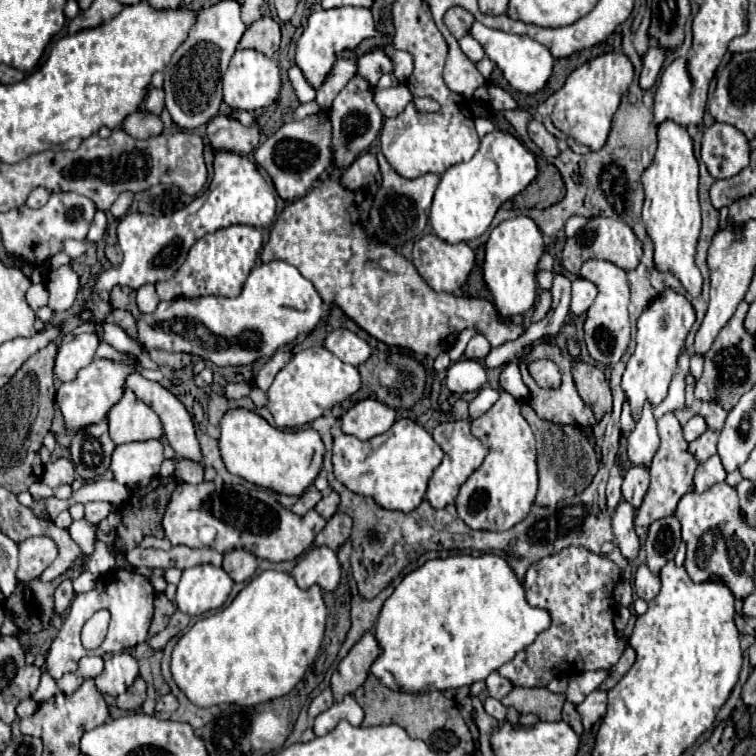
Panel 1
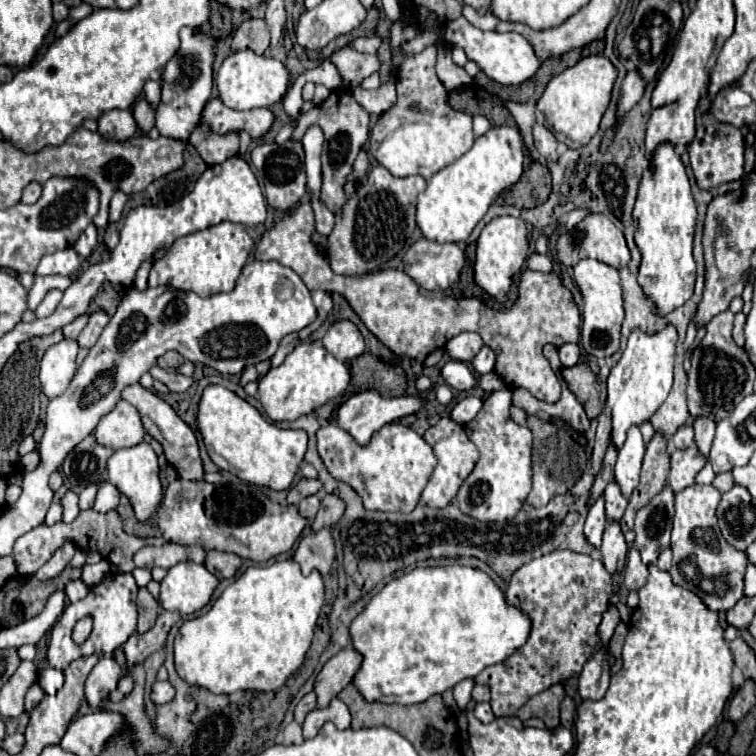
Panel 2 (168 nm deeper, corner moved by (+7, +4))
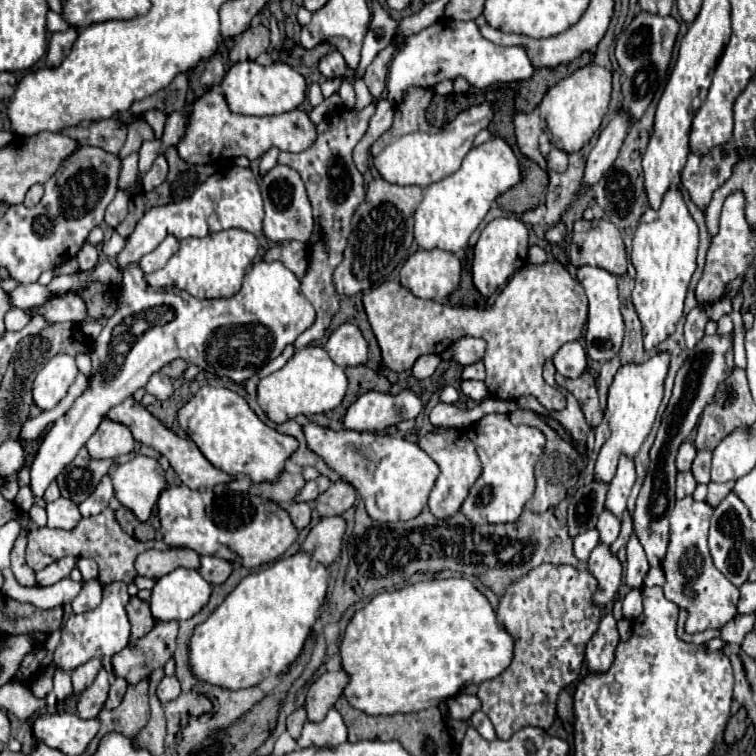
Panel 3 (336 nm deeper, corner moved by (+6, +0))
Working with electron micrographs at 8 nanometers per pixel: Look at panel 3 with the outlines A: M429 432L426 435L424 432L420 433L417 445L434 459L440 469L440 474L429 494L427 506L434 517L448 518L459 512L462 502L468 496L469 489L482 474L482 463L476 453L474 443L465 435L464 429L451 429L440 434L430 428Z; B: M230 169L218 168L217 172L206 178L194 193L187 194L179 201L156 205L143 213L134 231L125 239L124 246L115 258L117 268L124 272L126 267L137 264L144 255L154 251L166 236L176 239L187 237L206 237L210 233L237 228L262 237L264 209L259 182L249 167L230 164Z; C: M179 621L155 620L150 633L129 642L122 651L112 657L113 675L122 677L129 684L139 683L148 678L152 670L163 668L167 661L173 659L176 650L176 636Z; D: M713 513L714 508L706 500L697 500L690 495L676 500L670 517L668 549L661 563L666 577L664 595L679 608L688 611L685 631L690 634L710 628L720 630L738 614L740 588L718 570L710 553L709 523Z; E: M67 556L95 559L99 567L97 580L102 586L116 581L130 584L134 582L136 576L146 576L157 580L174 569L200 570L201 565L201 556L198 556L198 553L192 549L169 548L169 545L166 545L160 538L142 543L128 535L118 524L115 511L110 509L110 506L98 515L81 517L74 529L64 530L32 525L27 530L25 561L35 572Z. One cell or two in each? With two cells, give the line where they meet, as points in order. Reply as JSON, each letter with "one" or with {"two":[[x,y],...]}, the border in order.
{"A":"one","B":"one","C":"one","D":"one","E":{"two":[[168,548],[144,550],[134,562],[137,575]]}}

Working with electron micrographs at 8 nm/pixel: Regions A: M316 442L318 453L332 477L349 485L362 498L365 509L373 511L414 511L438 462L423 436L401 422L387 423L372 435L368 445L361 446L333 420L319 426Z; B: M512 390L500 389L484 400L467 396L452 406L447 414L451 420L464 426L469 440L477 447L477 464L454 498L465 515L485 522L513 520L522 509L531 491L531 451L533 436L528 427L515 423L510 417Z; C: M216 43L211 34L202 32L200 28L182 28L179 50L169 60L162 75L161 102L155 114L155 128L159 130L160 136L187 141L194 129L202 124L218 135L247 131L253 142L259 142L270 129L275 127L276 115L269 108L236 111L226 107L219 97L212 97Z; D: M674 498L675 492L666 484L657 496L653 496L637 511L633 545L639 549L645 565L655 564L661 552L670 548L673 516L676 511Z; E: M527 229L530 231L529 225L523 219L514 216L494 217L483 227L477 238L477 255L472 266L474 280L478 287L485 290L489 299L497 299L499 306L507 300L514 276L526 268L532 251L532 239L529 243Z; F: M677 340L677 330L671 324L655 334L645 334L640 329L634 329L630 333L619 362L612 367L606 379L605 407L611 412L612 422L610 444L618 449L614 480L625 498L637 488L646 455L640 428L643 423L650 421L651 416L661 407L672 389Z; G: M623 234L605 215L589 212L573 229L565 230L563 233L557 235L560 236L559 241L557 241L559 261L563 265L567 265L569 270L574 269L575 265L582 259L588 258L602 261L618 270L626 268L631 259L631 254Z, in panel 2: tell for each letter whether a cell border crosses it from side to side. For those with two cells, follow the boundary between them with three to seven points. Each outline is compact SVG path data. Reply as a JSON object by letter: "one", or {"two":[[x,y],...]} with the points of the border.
{"A":"one","B":{"two":[[483,400],[474,417],[464,426]]},"C":{"two":[[212,98],[202,108],[199,119],[200,123]]},"D":"one","E":"one","F":{"two":[[639,428],[633,425],[625,433],[624,440],[619,449]]},"G":"one"}

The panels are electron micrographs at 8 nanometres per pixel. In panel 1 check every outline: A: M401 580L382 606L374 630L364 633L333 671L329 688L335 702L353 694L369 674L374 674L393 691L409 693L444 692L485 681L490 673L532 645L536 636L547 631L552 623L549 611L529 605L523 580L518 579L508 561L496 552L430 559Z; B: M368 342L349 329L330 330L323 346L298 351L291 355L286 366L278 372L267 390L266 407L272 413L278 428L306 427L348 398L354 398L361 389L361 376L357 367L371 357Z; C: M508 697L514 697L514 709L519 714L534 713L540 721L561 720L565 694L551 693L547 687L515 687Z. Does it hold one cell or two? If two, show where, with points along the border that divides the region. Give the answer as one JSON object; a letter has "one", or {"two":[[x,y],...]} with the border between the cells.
{"A":{"two":[[372,632],[375,634],[381,652],[371,664],[371,673]]},"B":{"two":[[322,346],[333,352],[343,362],[352,364],[356,368]]},"C":"one"}

